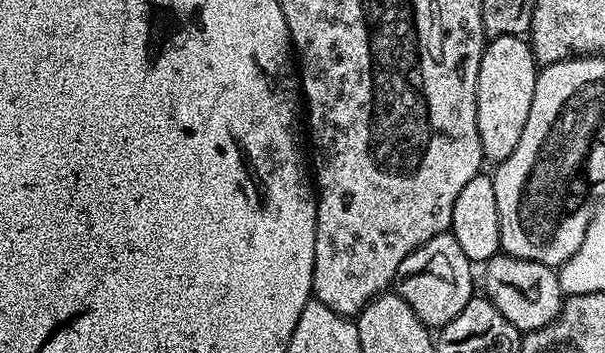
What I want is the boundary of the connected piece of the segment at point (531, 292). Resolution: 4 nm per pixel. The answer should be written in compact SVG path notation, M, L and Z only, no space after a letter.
M499 255L491 257L485 262L486 290L485 296L512 323L519 331L539 329L558 318L558 312L562 309L564 294L558 274L551 266L535 261L525 261Z

